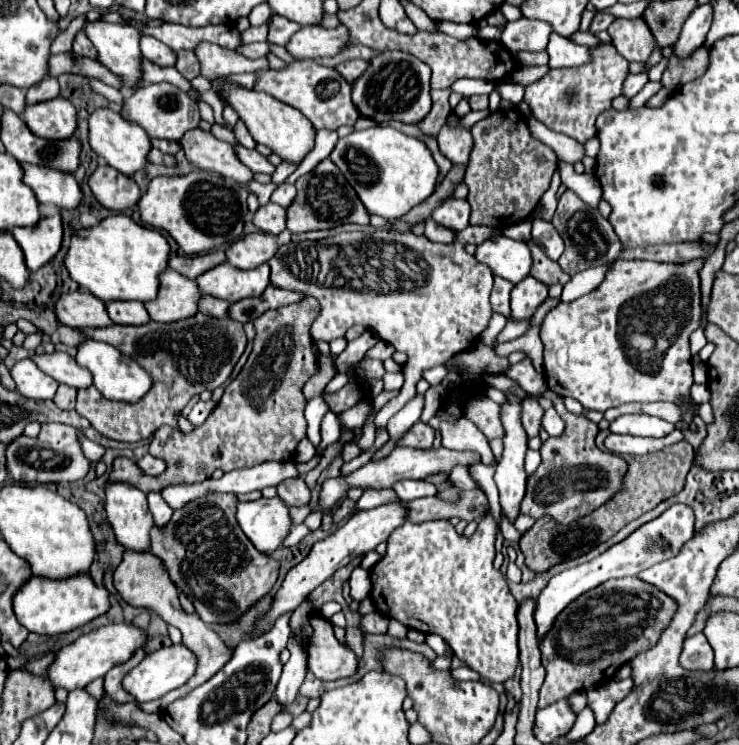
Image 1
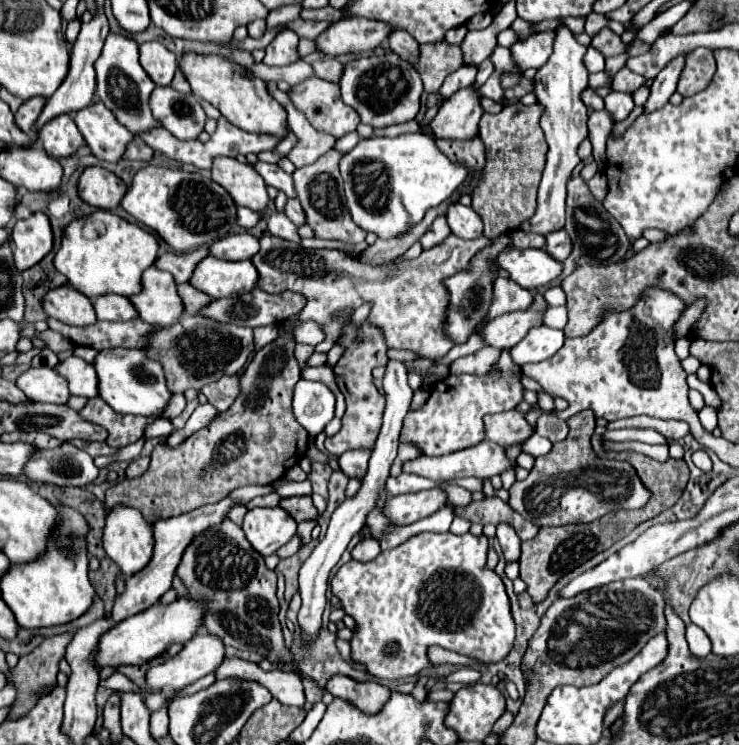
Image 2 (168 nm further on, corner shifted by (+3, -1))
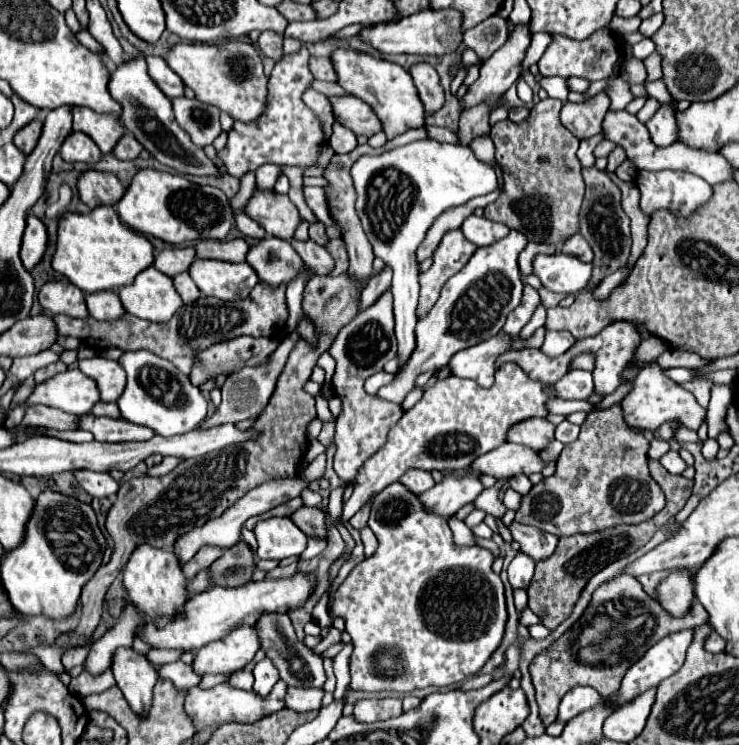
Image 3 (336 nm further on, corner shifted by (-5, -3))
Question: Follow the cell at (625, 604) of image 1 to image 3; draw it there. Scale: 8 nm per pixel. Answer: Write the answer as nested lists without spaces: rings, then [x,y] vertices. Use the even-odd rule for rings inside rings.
[[[621,575],[601,585],[593,593],[589,609],[583,613],[581,621],[573,625],[573,631],[565,633],[565,637],[555,641],[547,651],[539,653],[529,667],[543,723],[549,725],[557,719],[559,701],[573,687],[585,685],[595,687],[601,697],[613,695],[621,685],[625,671],[633,663],[637,663],[637,659],[641,659],[649,647],[653,647],[669,633],[693,629],[697,625],[707,623],[707,619],[707,611],[697,601],[689,611],[689,617],[669,617],[657,605],[657,601],[653,601],[653,597],[643,591],[641,583],[631,575]]]

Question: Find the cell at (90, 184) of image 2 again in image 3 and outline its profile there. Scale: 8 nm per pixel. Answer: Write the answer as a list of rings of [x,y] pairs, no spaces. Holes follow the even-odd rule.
[[[85,171],[81,173],[77,181],[79,199],[89,207],[95,209],[99,205],[115,205],[123,193],[125,187],[113,173],[101,173],[101,171]]]

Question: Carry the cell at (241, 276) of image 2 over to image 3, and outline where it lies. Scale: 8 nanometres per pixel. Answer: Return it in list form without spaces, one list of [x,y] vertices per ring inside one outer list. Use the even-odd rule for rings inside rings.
[[[195,259],[189,267],[189,275],[203,295],[213,295],[223,301],[245,299],[259,283],[255,271],[245,261],[229,263]]]

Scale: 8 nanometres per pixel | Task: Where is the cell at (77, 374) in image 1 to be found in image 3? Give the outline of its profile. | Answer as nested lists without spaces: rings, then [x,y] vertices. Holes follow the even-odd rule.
[[[105,357],[79,359],[79,369],[97,381],[97,387],[101,389],[101,401],[115,403],[121,397],[127,379],[123,367],[117,361]]]

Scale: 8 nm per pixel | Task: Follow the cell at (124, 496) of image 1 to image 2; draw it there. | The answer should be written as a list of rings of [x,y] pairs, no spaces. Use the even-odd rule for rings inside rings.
[[[115,505],[113,509],[109,509],[107,517],[105,517],[105,531],[103,531],[103,547],[105,553],[119,565],[119,569],[125,575],[133,575],[137,571],[141,571],[153,553],[153,527],[149,521],[143,519],[141,511],[137,507],[131,505]]]

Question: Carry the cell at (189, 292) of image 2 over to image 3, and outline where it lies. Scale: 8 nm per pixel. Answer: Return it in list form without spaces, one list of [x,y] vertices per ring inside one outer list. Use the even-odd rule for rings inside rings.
[[[179,273],[177,277],[173,277],[173,285],[185,303],[199,299],[199,289],[193,285],[193,281],[187,273]]]

